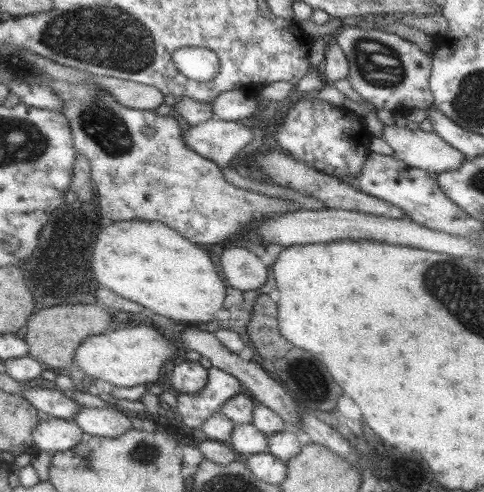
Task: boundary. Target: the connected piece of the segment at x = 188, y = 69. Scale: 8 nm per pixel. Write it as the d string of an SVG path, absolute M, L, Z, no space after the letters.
M182 47L173 52L174 69L188 79L210 82L218 76L219 56L206 47Z

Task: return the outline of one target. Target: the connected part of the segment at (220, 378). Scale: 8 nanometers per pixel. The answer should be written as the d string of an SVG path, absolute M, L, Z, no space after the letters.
M211 367L208 372L208 382L202 390L193 395L177 396L175 412L187 427L202 429L207 418L220 411L227 400L244 391L242 383L224 370Z

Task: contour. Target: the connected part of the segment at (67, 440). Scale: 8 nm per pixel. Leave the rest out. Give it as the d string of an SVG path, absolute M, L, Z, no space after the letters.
M51 417L40 422L34 431L38 452L65 452L86 441L87 435L76 419Z

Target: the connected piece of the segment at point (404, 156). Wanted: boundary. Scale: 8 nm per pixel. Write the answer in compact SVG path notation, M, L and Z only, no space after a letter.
M384 125L384 140L392 146L397 159L434 176L456 170L467 159L433 132L410 130L406 126Z

